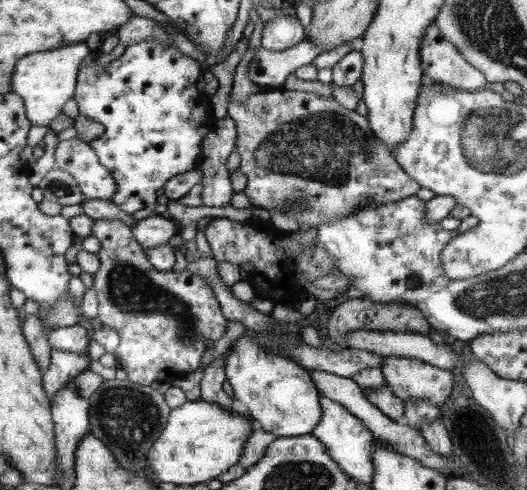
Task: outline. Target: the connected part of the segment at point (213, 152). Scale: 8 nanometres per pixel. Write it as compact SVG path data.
M228 117L215 121L215 126L204 136L198 168L202 173L202 205L224 207L230 205L235 194L227 167L227 159L237 147L235 122Z

